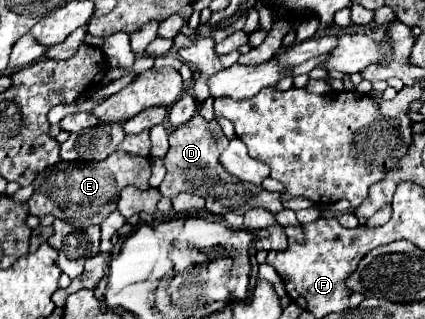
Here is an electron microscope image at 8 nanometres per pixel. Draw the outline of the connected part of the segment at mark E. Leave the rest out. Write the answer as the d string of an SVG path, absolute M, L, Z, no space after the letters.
M112 152L102 162L58 162L56 166L38 174L38 178L34 180L36 190L34 190L34 196L28 200L28 208L30 208L30 214L34 214L38 218L52 214L54 218L60 218L66 222L80 220L80 226L102 224L104 218L108 218L108 214L116 210L120 190L126 186L136 186L140 190L146 190L146 188L150 188L148 178L150 178L150 160L128 154L128 152Z

